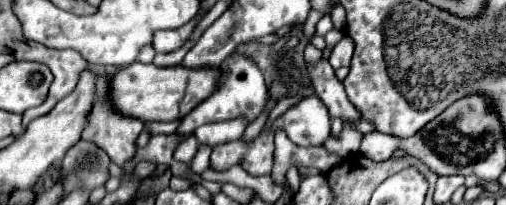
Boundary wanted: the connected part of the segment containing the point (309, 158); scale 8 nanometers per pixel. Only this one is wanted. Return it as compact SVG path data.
M283 131L275 133L275 165L273 165L273 179L283 185L285 173L289 167L307 167L307 169L319 169L323 173L331 171L341 159L327 153L323 147L299 147L293 141L287 139Z

